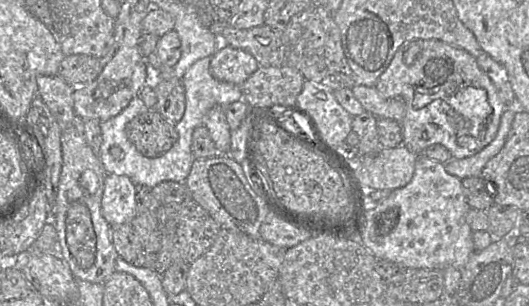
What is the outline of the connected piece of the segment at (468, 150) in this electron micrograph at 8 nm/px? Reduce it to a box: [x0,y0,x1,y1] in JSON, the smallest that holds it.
[375,39,506,159]

